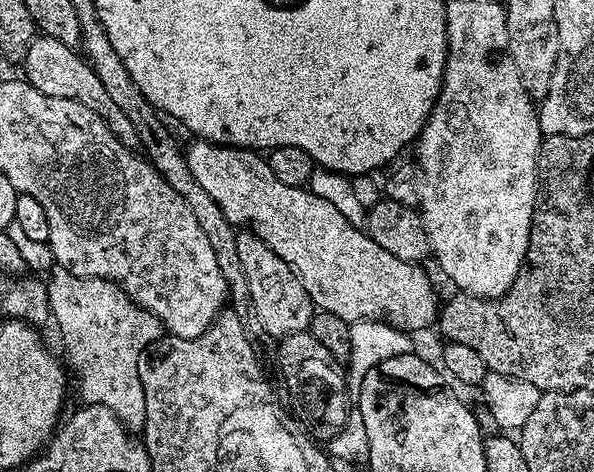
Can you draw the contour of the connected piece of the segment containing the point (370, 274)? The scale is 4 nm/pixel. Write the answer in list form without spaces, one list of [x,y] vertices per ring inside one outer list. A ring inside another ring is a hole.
[[[193,138],[192,144],[186,147],[186,156],[189,167],[194,178],[210,197],[218,203],[218,208],[222,209],[222,213],[229,219],[236,229],[247,229],[252,234],[258,236],[262,241],[266,241],[266,245],[270,249],[274,249],[274,253],[278,253],[278,257],[282,257],[282,261],[289,263],[295,271],[297,277],[302,281],[302,285],[306,289],[306,293],[312,298],[313,304],[319,310],[326,313],[334,313],[334,317],[342,317],[350,325],[360,322],[362,319],[378,319],[386,323],[392,324],[393,327],[399,327],[401,331],[415,333],[423,327],[428,327],[437,322],[438,319],[438,303],[435,303],[432,298],[435,297],[436,291],[432,288],[432,279],[423,271],[423,266],[420,263],[411,263],[410,261],[402,261],[402,257],[394,257],[394,253],[386,253],[386,249],[382,249],[382,245],[374,242],[368,234],[361,228],[355,227],[334,207],[329,201],[318,197],[314,192],[303,187],[291,188],[290,185],[284,185],[281,181],[275,179],[274,173],[271,171],[269,160],[263,154],[257,153],[255,150],[247,147],[225,147],[223,143],[209,143],[206,139]]]

